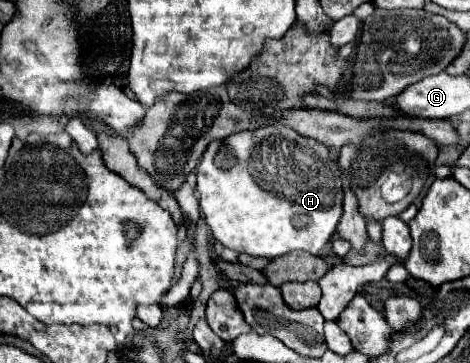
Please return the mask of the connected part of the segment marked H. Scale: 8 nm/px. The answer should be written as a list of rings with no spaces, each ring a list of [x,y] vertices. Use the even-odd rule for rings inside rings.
[[[277,123],[235,133],[223,141],[213,141],[205,149],[197,167],[197,193],[199,207],[217,241],[237,253],[267,259],[281,257],[295,249],[319,255],[319,251],[337,233],[337,225],[343,215],[341,173],[337,163],[331,159],[329,149],[319,141],[293,133],[289,127],[285,129]]]

